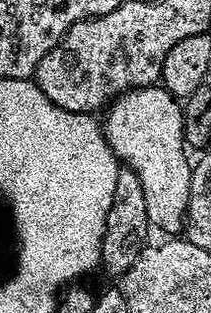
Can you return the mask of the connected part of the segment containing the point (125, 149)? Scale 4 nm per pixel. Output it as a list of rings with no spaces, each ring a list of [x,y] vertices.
[[[152,84],[146,89],[131,89],[115,97],[105,113],[106,142],[119,162],[125,163],[140,179],[151,226],[155,230],[163,229],[166,235],[181,234],[190,198],[192,161],[186,158],[188,145],[184,140],[184,109],[179,98]]]

